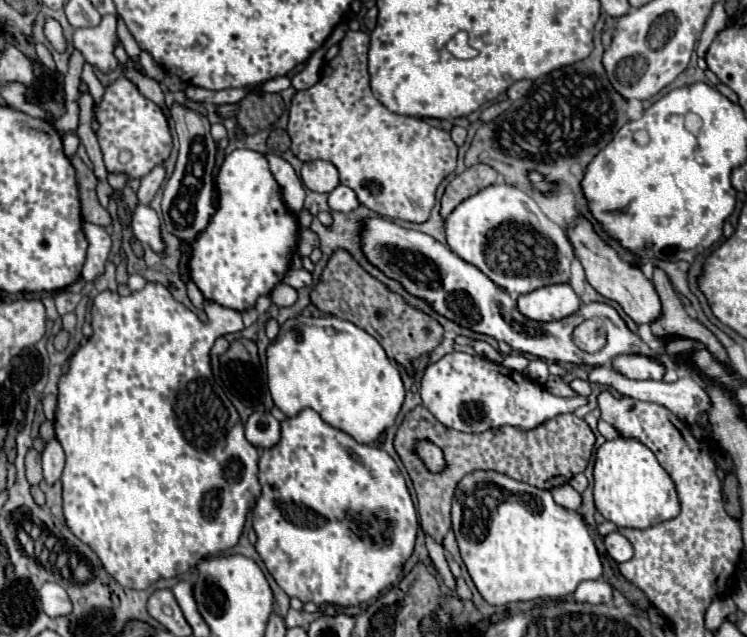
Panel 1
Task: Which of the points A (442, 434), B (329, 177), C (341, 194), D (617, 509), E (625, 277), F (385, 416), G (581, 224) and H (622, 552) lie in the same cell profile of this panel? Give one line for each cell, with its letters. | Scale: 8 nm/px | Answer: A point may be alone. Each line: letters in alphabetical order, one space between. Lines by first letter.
A
B
C
D
E G
F
H

